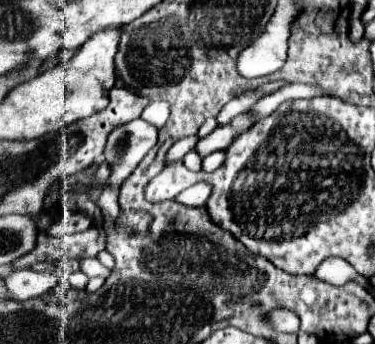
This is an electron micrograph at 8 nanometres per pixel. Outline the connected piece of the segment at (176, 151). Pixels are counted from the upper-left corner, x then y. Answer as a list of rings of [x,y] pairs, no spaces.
[[[184,138],[180,142],[176,142],[168,152],[166,152],[166,164],[168,162],[174,162],[174,160],[180,160],[184,156],[184,152],[194,144],[194,138]]]

